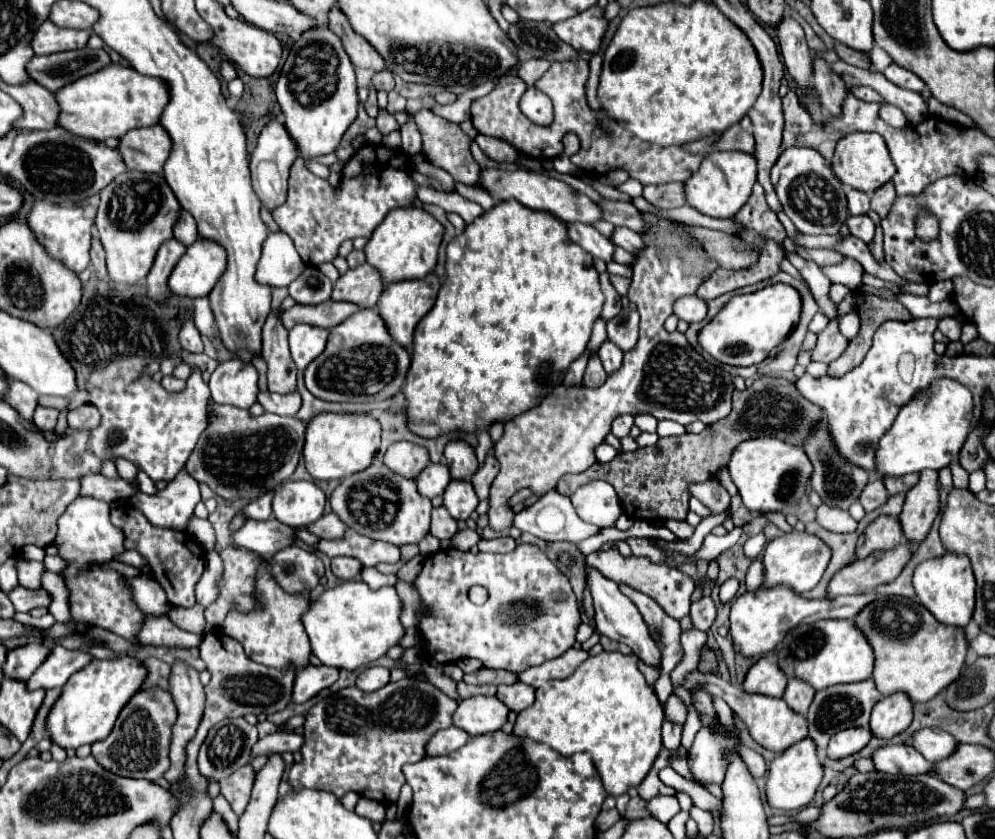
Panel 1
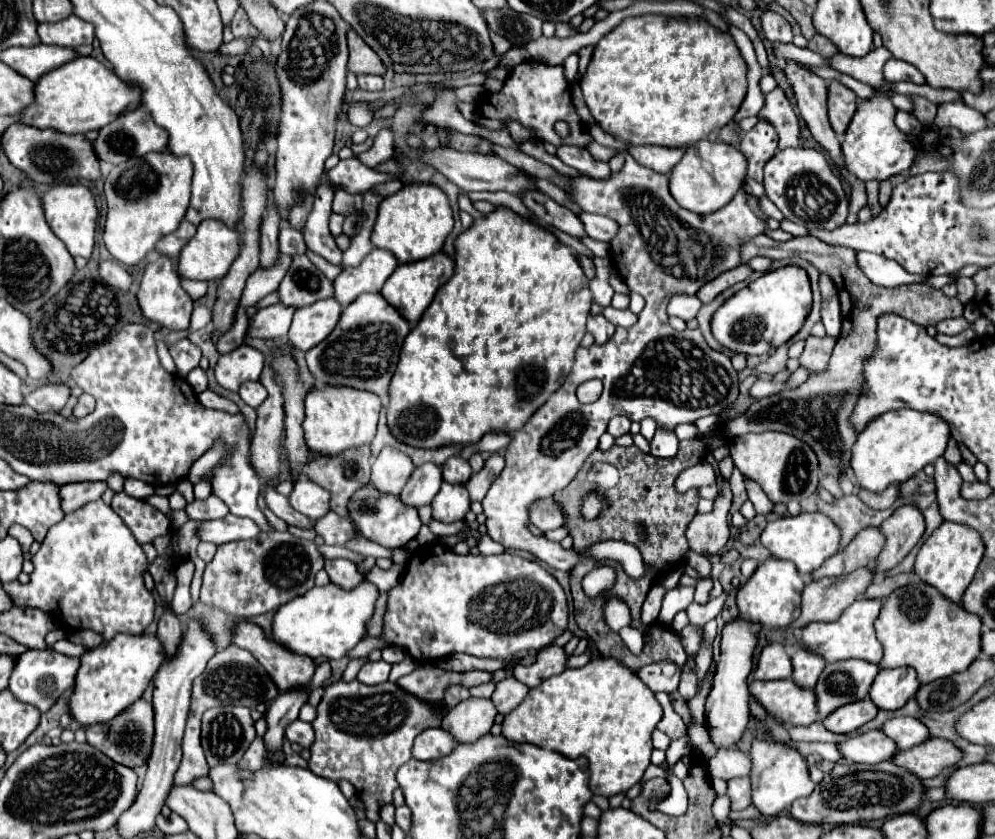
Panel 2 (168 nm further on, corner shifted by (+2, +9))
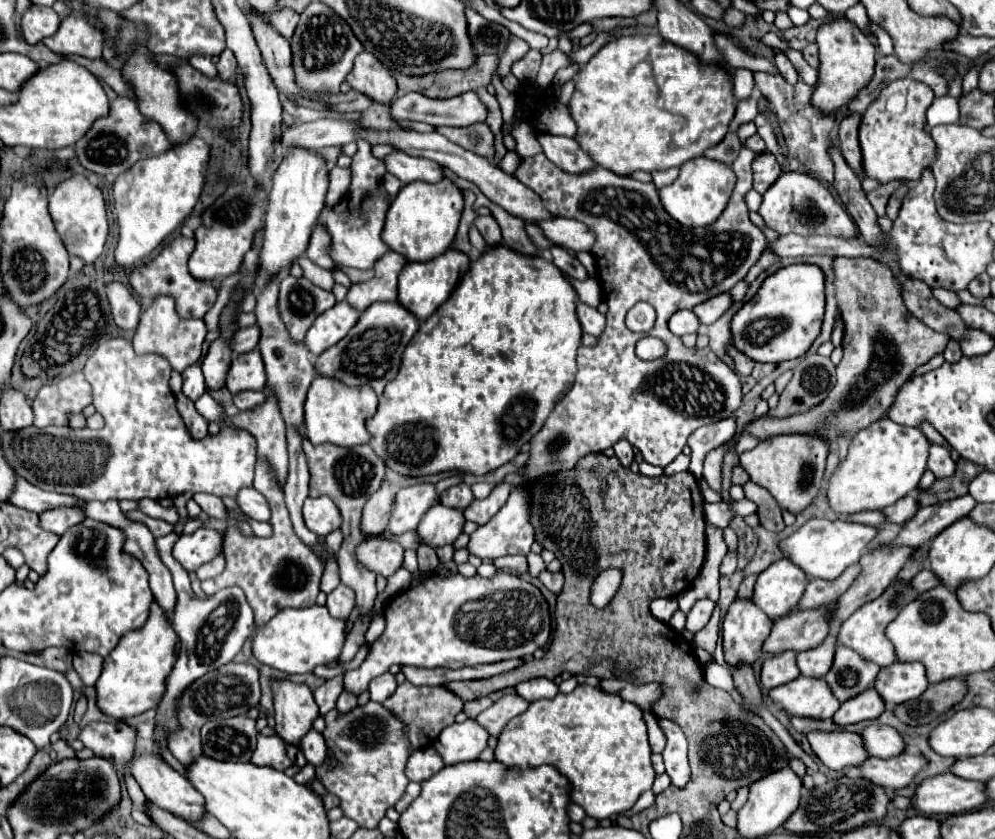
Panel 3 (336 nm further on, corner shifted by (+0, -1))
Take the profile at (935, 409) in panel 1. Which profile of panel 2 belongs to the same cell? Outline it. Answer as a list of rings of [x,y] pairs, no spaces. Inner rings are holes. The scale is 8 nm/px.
[[[897,409],[883,413],[875,421],[867,425],[863,433],[859,433],[857,443],[853,447],[851,469],[859,487],[869,491],[883,491],[891,483],[901,483],[921,471],[925,465],[935,463],[943,457],[947,443],[951,437],[951,429],[947,421],[937,413],[919,413],[911,409]]]

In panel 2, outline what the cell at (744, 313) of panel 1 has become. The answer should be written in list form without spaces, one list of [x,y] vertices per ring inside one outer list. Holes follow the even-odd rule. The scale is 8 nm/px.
[[[781,267],[781,269],[775,269],[775,271],[761,275],[749,287],[743,287],[735,295],[731,295],[715,311],[715,315],[711,319],[711,333],[723,347],[727,347],[735,353],[763,355],[763,353],[769,353],[771,347],[779,347],[781,343],[791,339],[801,329],[809,311],[811,311],[811,287],[809,287],[807,273],[799,267]]]

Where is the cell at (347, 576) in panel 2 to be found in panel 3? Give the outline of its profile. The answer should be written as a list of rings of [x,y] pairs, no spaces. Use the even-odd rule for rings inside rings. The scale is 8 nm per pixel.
[[[339,583],[339,587],[327,595],[327,609],[337,619],[347,619],[351,615],[353,607],[355,607],[355,595],[343,583]]]

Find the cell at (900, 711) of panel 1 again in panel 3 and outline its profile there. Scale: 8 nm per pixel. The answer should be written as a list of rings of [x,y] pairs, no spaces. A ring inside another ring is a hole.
[[[895,661],[893,665],[883,667],[875,679],[875,689],[881,693],[889,707],[917,699],[927,685],[929,681],[925,677],[925,665],[919,661]]]

